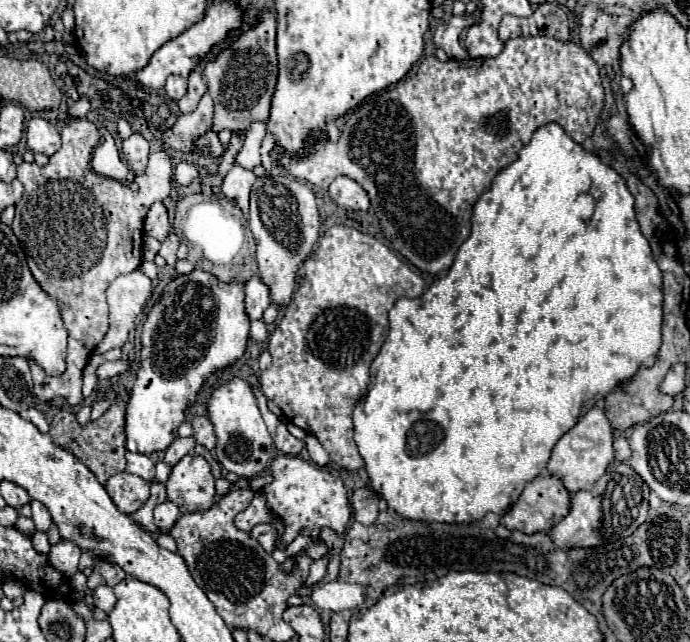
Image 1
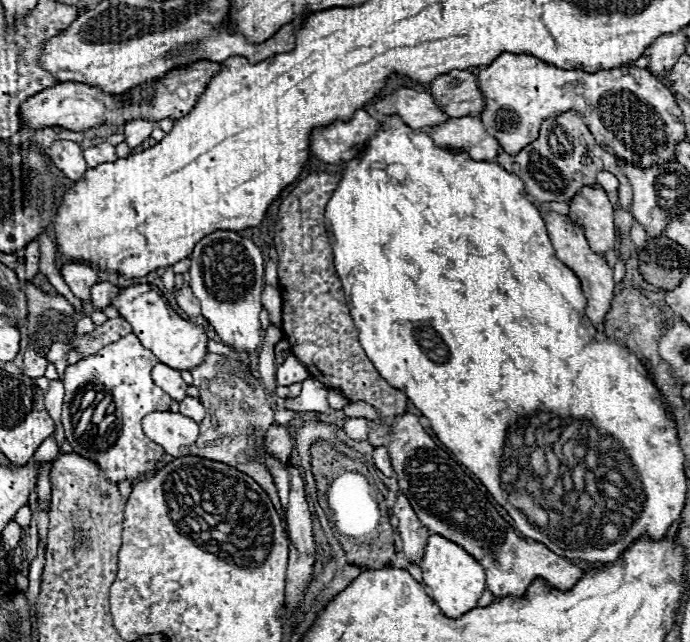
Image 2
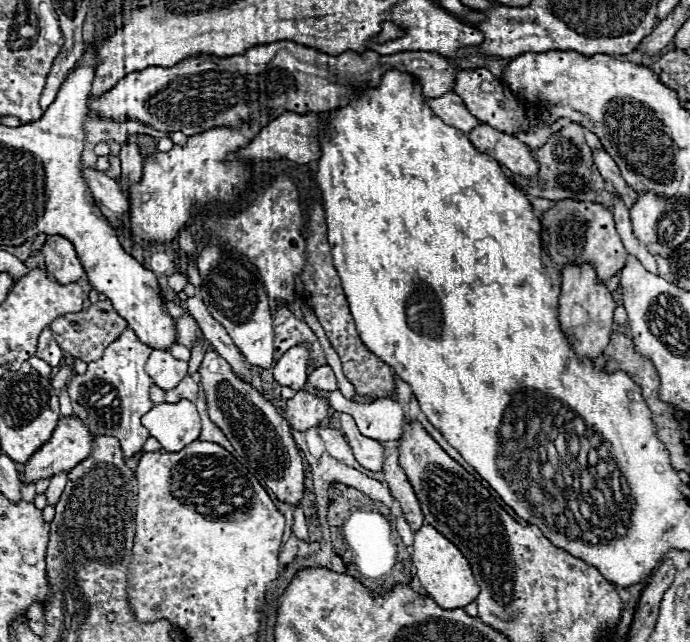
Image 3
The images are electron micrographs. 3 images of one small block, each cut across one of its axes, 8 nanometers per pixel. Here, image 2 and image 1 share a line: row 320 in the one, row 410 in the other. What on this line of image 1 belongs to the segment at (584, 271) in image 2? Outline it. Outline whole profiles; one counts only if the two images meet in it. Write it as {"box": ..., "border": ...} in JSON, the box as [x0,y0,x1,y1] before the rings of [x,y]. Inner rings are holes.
{"box":[548,406,614,492],"border":[[[594,406],[590,412],[586,412],[580,422],[568,430],[558,444],[552,450],[550,462],[548,462],[548,472],[552,476],[558,476],[560,482],[566,486],[568,492],[578,492],[578,490],[590,490],[598,482],[598,478],[606,472],[608,464],[614,460],[614,450],[612,450],[612,440],[614,440],[614,430],[604,416],[604,410]],[[576,438],[584,442],[576,442]]]}

